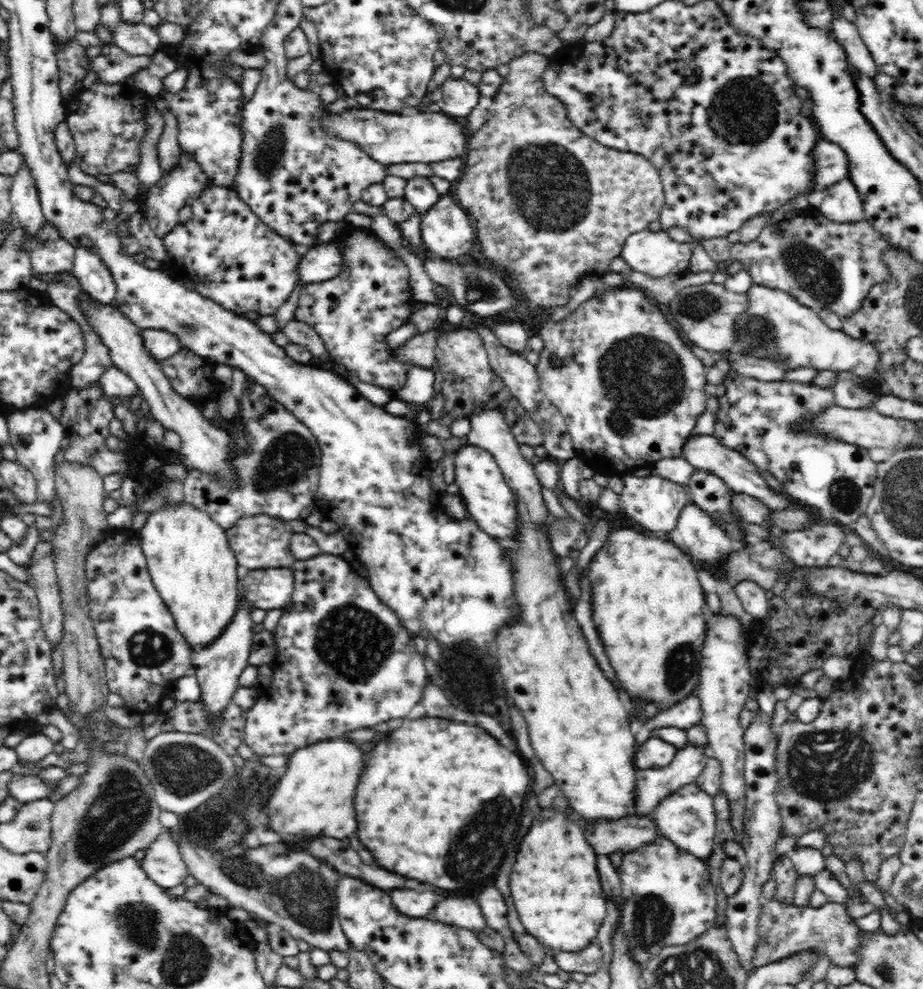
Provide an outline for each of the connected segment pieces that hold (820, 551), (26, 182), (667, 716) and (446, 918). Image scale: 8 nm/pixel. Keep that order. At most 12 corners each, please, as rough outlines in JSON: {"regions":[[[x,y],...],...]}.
{"regions":[[[838,524],[786,531],[777,546],[798,567],[826,567],[844,540]],[[24,160],[9,195],[24,234],[43,225],[37,188]],[[695,693],[635,725],[635,744],[674,726],[686,731],[701,724]],[[446,898],[430,917],[474,932],[488,927],[478,902]]]}

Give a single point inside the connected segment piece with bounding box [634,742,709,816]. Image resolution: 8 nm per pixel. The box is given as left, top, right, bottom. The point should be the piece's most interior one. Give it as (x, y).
(652, 785)

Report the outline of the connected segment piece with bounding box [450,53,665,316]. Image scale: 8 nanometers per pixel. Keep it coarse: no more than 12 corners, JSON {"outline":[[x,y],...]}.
{"outline":[[528,53],[451,195],[530,316],[660,220],[654,164],[588,138]]}

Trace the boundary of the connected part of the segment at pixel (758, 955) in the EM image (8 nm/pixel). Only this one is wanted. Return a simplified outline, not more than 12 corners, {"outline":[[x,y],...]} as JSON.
{"outline":[[764,901],[752,964],[820,950],[862,960],[864,931],[845,906]]}

